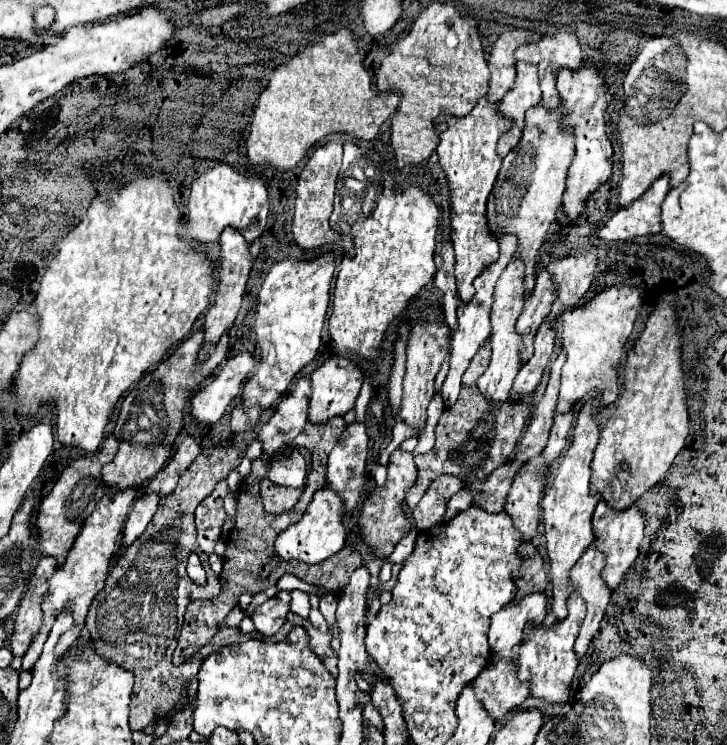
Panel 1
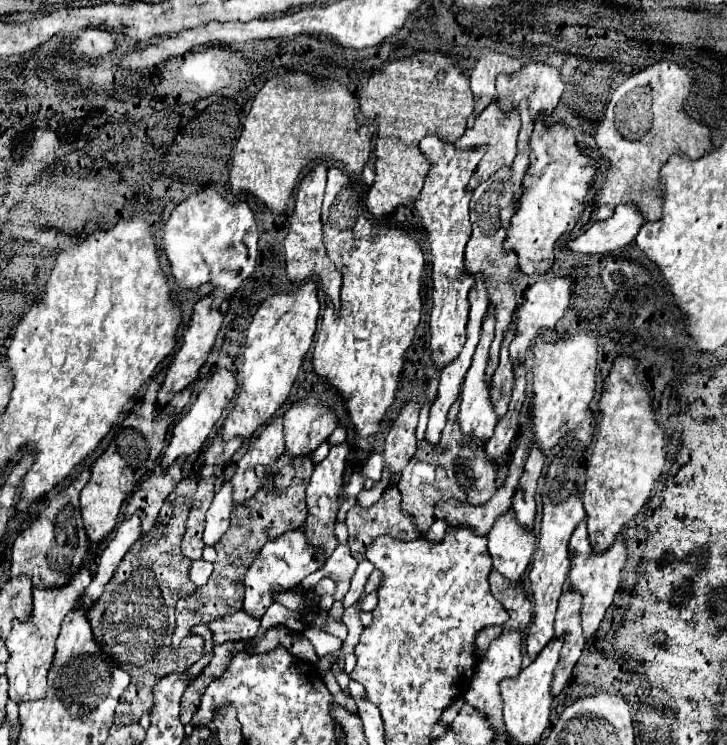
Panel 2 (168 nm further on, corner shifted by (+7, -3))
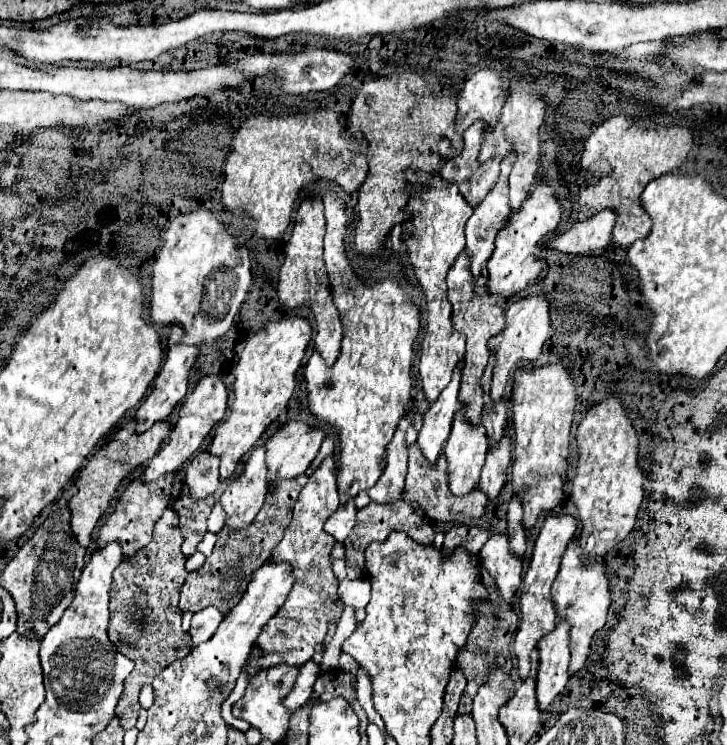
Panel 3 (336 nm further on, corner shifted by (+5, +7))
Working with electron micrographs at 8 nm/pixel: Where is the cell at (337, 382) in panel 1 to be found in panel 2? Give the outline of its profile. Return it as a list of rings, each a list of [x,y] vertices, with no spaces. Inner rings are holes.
[[[313,397],[309,401],[293,403],[283,415],[283,431],[285,431],[285,451],[291,457],[311,455],[337,427],[337,415],[327,405],[319,405],[319,399]]]

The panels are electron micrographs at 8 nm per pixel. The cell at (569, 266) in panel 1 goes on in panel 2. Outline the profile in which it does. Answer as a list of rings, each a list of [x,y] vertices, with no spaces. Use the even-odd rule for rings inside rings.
[[[553,277],[553,279],[541,279],[533,287],[529,287],[525,301],[515,311],[515,337],[509,345],[509,353],[513,361],[521,361],[521,357],[527,353],[527,349],[535,343],[537,337],[541,337],[539,329],[553,329],[555,323],[563,317],[567,305],[571,299],[571,281],[569,277]]]

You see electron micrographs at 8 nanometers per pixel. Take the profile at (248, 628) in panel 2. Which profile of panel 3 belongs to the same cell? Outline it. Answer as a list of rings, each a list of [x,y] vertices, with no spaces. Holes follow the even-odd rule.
[[[205,607],[201,611],[197,611],[191,619],[191,647],[197,647],[199,643],[205,643],[211,639],[211,635],[215,633],[215,629],[219,627],[219,623],[223,621],[225,613],[219,611],[217,607]]]

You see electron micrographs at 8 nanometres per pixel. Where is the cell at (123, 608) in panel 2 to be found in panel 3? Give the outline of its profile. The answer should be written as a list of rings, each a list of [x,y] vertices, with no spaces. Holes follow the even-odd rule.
[[[169,505],[165,509],[165,513],[161,515],[161,519],[157,521],[155,529],[153,529],[153,539],[149,545],[145,545],[143,549],[139,549],[137,553],[133,553],[131,557],[123,557],[121,565],[115,569],[113,573],[113,585],[111,585],[111,603],[109,603],[109,611],[111,611],[111,623],[109,623],[109,639],[113,641],[113,645],[127,655],[133,663],[135,669],[131,671],[131,675],[125,681],[125,689],[123,695],[117,703],[117,717],[121,719],[123,729],[131,729],[135,727],[137,715],[139,715],[139,691],[145,683],[153,681],[153,677],[165,669],[171,661],[183,659],[191,653],[191,635],[181,629],[181,611],[177,607],[179,601],[179,589],[187,577],[185,571],[185,555],[181,553],[181,543],[183,543],[183,535],[179,529],[179,513],[173,509],[173,505]],[[131,623],[143,623],[141,633],[135,631],[131,627]]]

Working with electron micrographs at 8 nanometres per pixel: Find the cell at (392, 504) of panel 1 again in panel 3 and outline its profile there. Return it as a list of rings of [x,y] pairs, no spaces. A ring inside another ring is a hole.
[[[399,499],[395,503],[373,503],[371,501],[367,507],[357,511],[357,525],[353,527],[353,531],[351,531],[351,535],[349,535],[347,543],[345,543],[345,549],[347,549],[345,563],[347,563],[347,577],[349,579],[367,577],[365,557],[363,557],[367,545],[371,541],[383,541],[387,537],[387,533],[391,533],[391,531],[403,531],[403,533],[411,535],[415,541],[419,541],[421,545],[431,545],[433,537],[435,537],[433,527],[427,521],[423,523],[423,519],[415,513],[415,509],[407,501],[403,501],[403,499]]]

